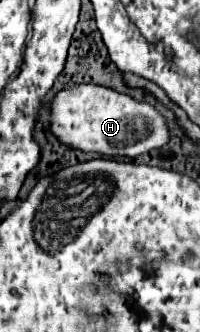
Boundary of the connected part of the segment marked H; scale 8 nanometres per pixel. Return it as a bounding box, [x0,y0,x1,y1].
[50,85,170,157]

